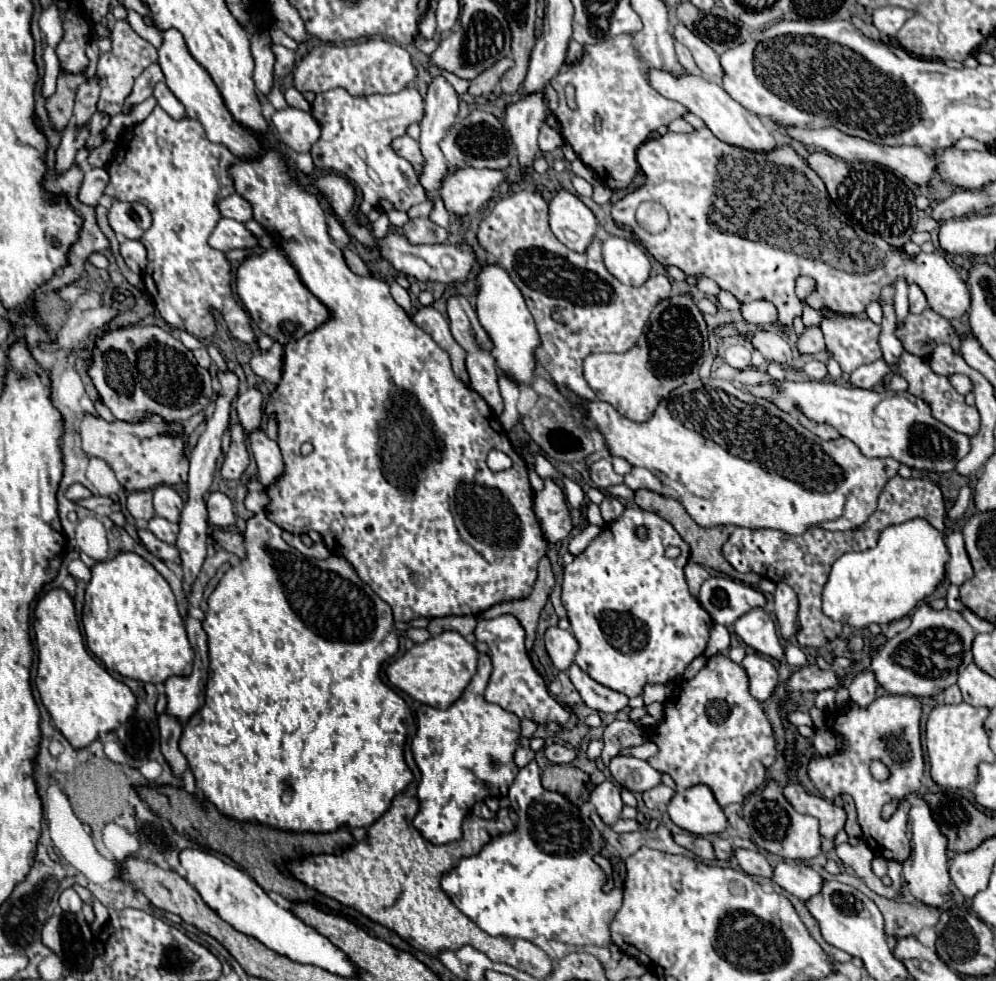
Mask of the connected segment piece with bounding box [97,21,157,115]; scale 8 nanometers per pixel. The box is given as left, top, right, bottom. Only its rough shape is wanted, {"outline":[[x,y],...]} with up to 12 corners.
{"outline":[[115,21],[111,51],[97,65],[97,109],[123,111],[133,81],[157,49]]}

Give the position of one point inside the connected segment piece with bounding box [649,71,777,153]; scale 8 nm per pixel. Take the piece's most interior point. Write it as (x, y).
(728, 121)

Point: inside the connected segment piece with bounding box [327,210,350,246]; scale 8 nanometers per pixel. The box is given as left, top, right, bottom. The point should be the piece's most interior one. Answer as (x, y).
(337, 233)

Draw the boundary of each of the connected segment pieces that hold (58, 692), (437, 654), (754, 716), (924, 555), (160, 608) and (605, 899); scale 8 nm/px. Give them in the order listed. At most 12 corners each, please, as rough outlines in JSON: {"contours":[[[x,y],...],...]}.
{"contours":[[[63,589],[37,603],[35,685],[73,749],[133,715]],[[457,631],[413,645],[385,675],[447,709],[477,671]],[[713,655],[645,731],[649,765],[721,807],[777,759],[739,663]],[[923,519],[843,553],[823,613],[891,623],[935,593],[949,551]],[[137,553],[95,563],[87,647],[159,685],[193,649],[169,583]],[[537,763],[441,881],[489,935],[609,947],[603,843]]]}

